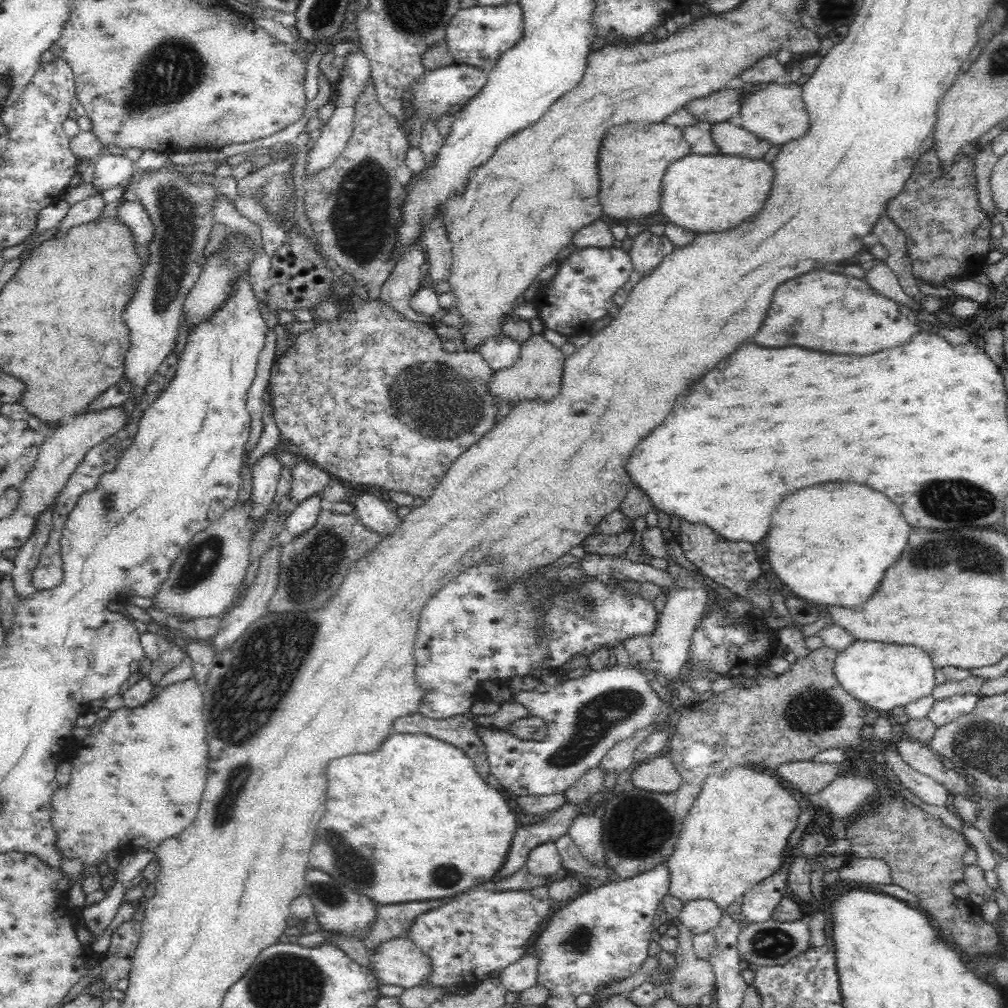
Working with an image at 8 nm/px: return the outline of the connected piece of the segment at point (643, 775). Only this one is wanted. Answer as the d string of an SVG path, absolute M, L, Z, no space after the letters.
M656 754L639 763L631 780L636 788L655 793L672 793L682 784L680 773L668 754Z

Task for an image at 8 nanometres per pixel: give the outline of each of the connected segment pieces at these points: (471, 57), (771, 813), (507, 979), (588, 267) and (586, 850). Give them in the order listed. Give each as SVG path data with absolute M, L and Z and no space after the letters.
M507 2L500 6L474 5L459 8L445 28L445 45L455 58L456 65L483 68L489 72L498 57L520 40L523 31L523 12L519 3Z
M736 766L726 772L711 774L701 786L700 792L688 809L680 836L672 854L665 860L669 872L668 894L686 905L694 900L711 900L726 910L741 899L744 893L779 870L786 838L796 827L801 808L784 790L776 778Z
M528 954L499 971L499 977L505 990L519 993L536 985L537 962L538 958L535 955Z
M610 246L573 250L566 260L560 262L551 281L540 286L531 301L537 318L544 330L555 330L567 337L588 334L594 320L608 315L608 310L614 306L614 294L628 284L632 272L631 258L621 248Z
M595 815L576 816L567 830L567 835L580 849L584 858L590 862L605 866L604 849L601 843L602 820Z

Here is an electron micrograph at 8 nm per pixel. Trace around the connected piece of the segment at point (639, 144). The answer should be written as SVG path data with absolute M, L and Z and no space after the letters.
M664 122L657 124L626 123L610 128L600 140L598 174L600 204L610 218L642 218L660 206L660 181L671 162L691 152L680 128Z

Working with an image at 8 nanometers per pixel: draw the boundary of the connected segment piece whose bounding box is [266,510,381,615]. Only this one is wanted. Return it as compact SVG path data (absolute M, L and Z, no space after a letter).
M330 510L320 512L316 522L302 534L292 537L290 542L280 544L278 552L278 584L276 590L271 596L270 601L266 604L266 614L280 614L278 606L282 604L284 612L306 612L310 610L318 611L326 607L330 600L340 591L348 572L356 564L364 559L370 551L375 550L380 545L381 536L368 530L353 513L337 514L331 513Z

